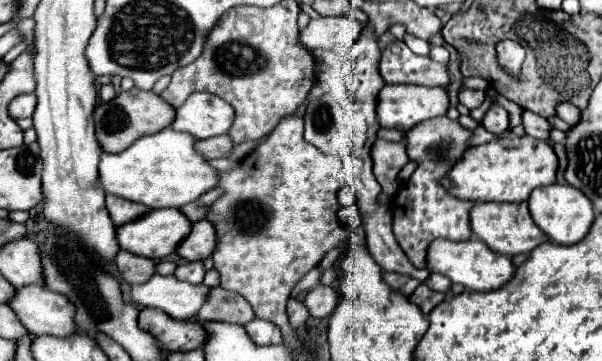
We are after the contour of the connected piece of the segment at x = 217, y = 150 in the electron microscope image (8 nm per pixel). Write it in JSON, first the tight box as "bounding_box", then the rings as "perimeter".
{"bounding_box":[194,135,234,159],"perimeter":[[[220,135],[220,137],[210,137],[206,141],[196,141],[194,147],[202,157],[214,159],[214,157],[226,157],[232,151],[234,143],[230,141],[228,135]]]}

